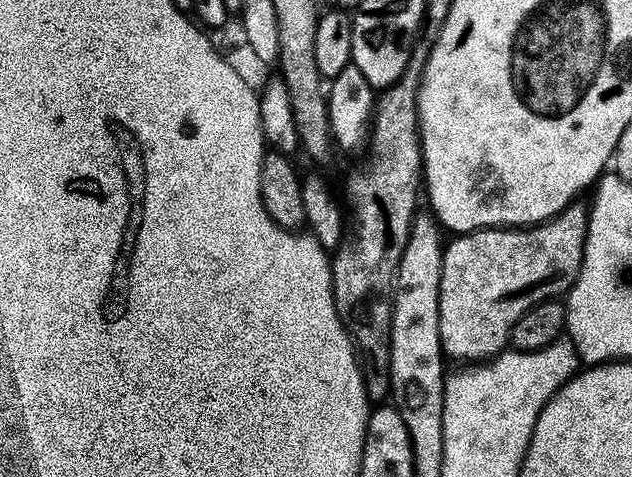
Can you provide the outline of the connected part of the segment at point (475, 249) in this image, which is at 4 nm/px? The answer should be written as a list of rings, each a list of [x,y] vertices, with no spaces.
[[[568,205],[554,218],[536,226],[471,230],[445,243],[440,276],[440,340],[447,359],[455,358],[458,364],[477,364],[501,354],[507,349],[514,322],[524,312],[569,291],[582,267],[586,225],[590,219],[587,207],[578,205]]]

